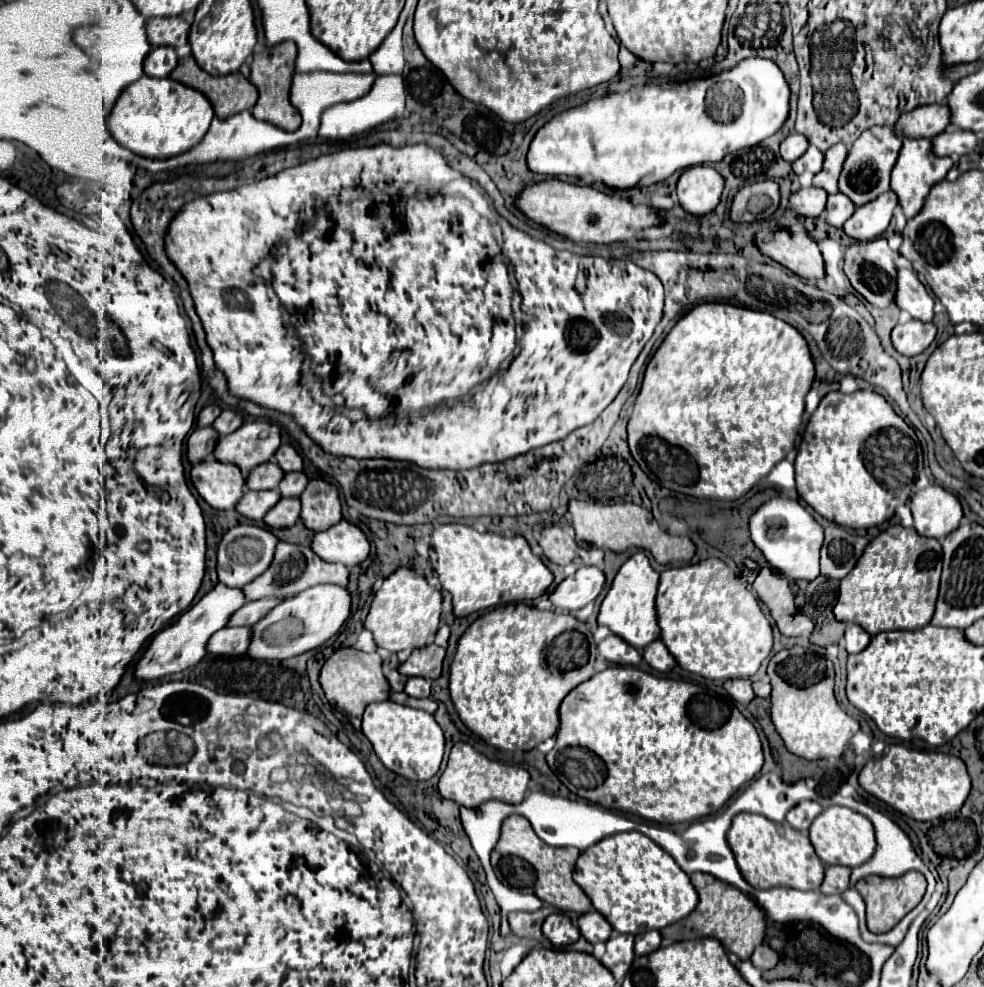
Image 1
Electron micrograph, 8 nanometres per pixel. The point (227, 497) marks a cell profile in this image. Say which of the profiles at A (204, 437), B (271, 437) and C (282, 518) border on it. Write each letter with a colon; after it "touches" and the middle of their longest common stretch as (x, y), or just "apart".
A: touches (202, 459)
B: touches (229, 463)
C: apart

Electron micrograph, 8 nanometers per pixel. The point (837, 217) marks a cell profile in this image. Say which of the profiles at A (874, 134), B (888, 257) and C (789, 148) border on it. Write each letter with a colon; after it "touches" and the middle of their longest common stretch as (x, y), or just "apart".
A: touches (848, 197)
B: apart
C: apart

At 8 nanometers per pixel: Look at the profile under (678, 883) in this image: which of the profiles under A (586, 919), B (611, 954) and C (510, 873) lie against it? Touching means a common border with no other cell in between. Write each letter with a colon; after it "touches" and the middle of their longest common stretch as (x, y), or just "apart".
A: touches (605, 919)
B: touches (624, 933)
C: touches (579, 885)

